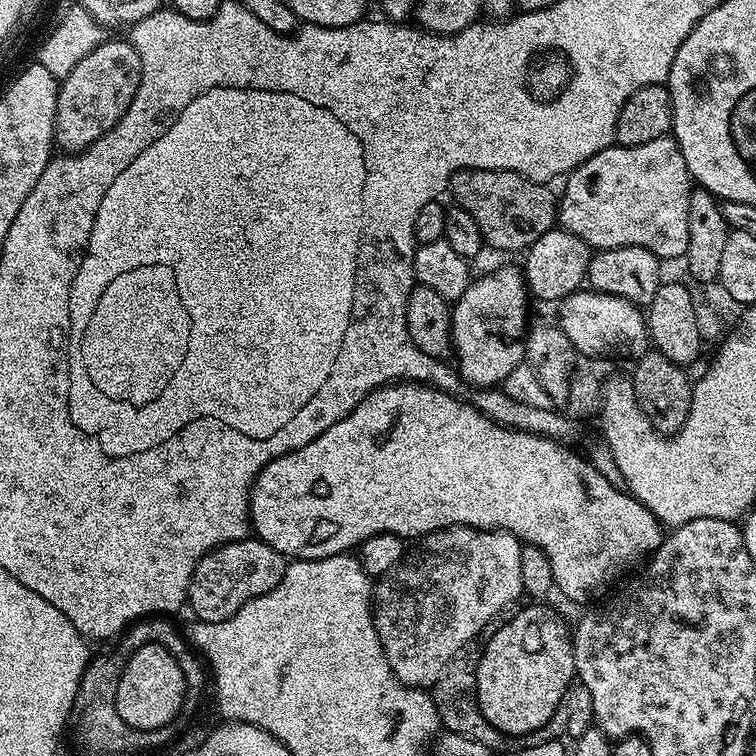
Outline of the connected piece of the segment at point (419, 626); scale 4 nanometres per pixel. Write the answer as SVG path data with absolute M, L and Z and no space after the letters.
M454 526L431 532L417 544L420 545L413 552L411 549L391 572L387 572L375 581L372 593L372 621L386 662L390 662L390 670L394 670L400 683L405 688L428 690L436 685L438 678L453 663L451 660L468 643L473 643L477 639L474 635L476 622L485 620L491 625L516 599L521 599L524 591L522 542L514 534L504 532L501 528Z

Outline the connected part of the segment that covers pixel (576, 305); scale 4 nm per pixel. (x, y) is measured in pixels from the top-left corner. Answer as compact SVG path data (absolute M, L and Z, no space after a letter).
M581 290L559 301L558 308L560 329L566 334L566 338L570 338L570 342L578 351L590 358L621 356L624 360L635 362L649 351L650 341L645 313L626 298L595 290Z

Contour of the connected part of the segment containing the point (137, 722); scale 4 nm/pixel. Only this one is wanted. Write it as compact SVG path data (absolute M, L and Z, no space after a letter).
M146 645L134 650L118 678L118 714L134 730L158 730L180 714L184 698L182 666L160 645Z

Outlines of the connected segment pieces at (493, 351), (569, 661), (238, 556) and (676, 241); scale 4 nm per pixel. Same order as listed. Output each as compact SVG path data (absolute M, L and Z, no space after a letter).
M519 267L500 268L469 283L466 294L451 305L452 347L455 367L465 385L491 388L503 385L514 366L525 363L524 341L528 335L530 293Z
M532 602L532 610L525 612L522 607L515 613L513 620L508 620L492 637L488 640L488 645L484 648L484 653L480 656L480 661L476 664L476 693L474 693L474 699L479 712L479 715L484 716L484 720L489 729L497 732L504 733L509 738L515 738L515 736L524 736L527 732L536 732L543 724L548 724L552 720L552 715L558 712L562 698L566 694L566 690L577 679L576 667L574 666L574 650L572 649L572 643L568 641L567 636L564 635L564 628L560 623L557 623L556 616L549 615L546 611L540 610L540 602Z
M255 538L230 540L228 543L207 552L197 563L190 578L187 607L192 607L195 619L202 624L226 622L246 602L274 590L286 574L289 561L274 546Z
M671 135L654 138L654 142L646 142L646 146L613 146L602 150L568 173L563 184L564 193L561 191L558 196L559 227L582 238L592 249L642 246L664 262L679 261L683 257L688 241L686 210L694 181L688 175L686 158L682 158L682 150Z

